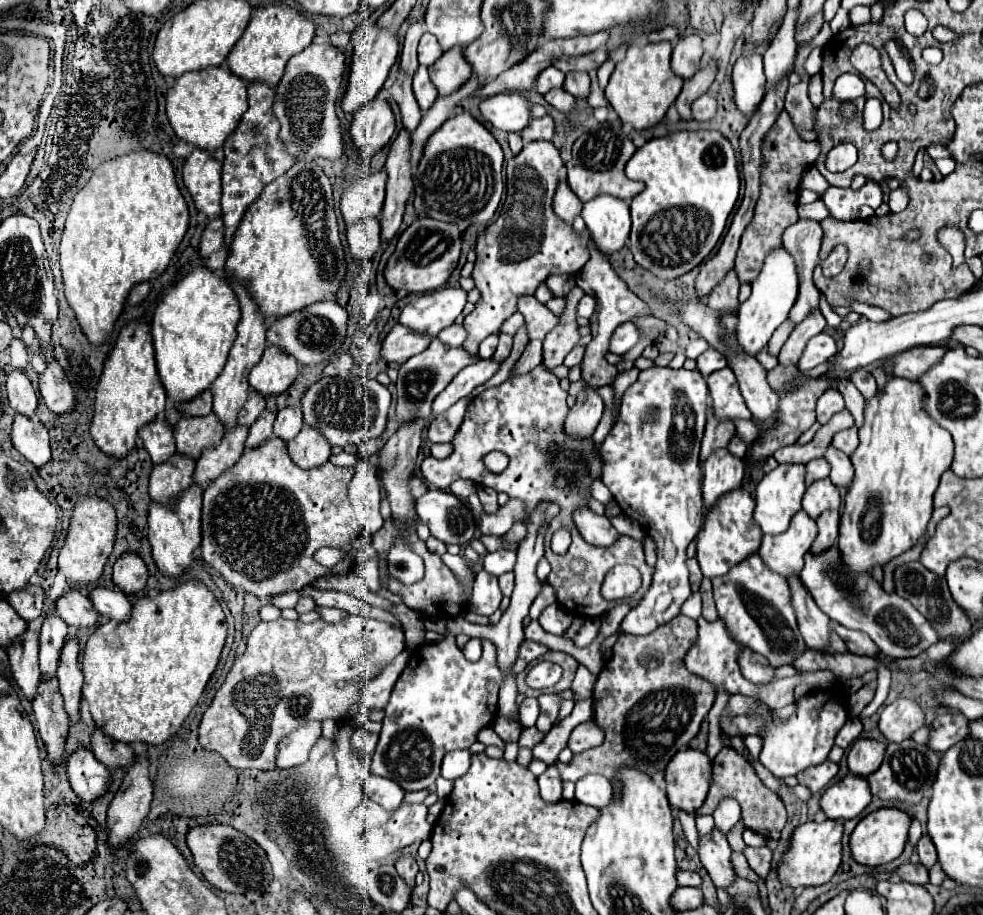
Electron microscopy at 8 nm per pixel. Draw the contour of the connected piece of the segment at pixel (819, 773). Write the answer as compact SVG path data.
M828 760L826 764L818 764L818 768L808 768L806 772L800 772L796 778L812 794L816 794L818 790L822 790L830 784L830 780L836 776L836 772L838 772L838 766Z

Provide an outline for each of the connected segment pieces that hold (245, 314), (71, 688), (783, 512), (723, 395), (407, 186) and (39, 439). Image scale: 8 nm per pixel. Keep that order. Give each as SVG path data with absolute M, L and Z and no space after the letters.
M232 284L238 300L240 300L240 308L242 308L242 318L238 324L238 338L228 354L228 362L222 370L222 374L218 376L218 380L212 384L214 390L214 414L218 416L218 420L224 424L224 430L232 430L238 422L238 412L242 410L242 406L248 400L248 374L252 370L254 364L260 362L264 348L266 348L266 324L262 320L262 316L258 316L258 312L254 312L254 304L250 304L250 300L246 300L246 296L242 296L242 288L238 288L238 284Z
M70 632L70 640L66 642L66 648L62 648L62 664L58 668L58 682L60 682L60 694L64 698L64 710L70 716L72 724L78 724L80 716L80 690L84 676L78 666L78 640L76 632Z
M780 464L776 470L766 474L762 482L756 488L756 510L754 510L754 522L760 526L764 534L782 534L788 530L792 516L802 508L802 496L804 496L804 466L790 466Z
M722 368L720 372L712 372L708 378L708 388L712 396L712 410L714 416L722 420L752 420L750 410L746 408L746 402L742 400L738 380L732 372L732 368Z
M402 130L390 146L386 166L384 166L388 172L382 220L380 220L381 237L384 244L388 244L394 238L394 234L398 232L408 196L412 190L408 144L410 144L410 134L406 130Z
M16 414L14 424L12 424L12 444L36 468L44 466L50 460L48 430L44 428L42 422L34 418Z

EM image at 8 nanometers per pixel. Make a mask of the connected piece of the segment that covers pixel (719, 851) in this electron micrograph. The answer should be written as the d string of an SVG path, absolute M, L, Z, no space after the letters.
M714 830L712 836L700 838L698 854L716 888L728 890L736 882L736 870L732 866L732 848L718 830Z

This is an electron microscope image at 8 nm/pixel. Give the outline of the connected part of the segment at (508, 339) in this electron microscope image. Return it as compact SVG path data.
M500 334L498 348L494 352L494 360L496 362L502 362L510 356L510 350L512 350L512 336L510 334Z

